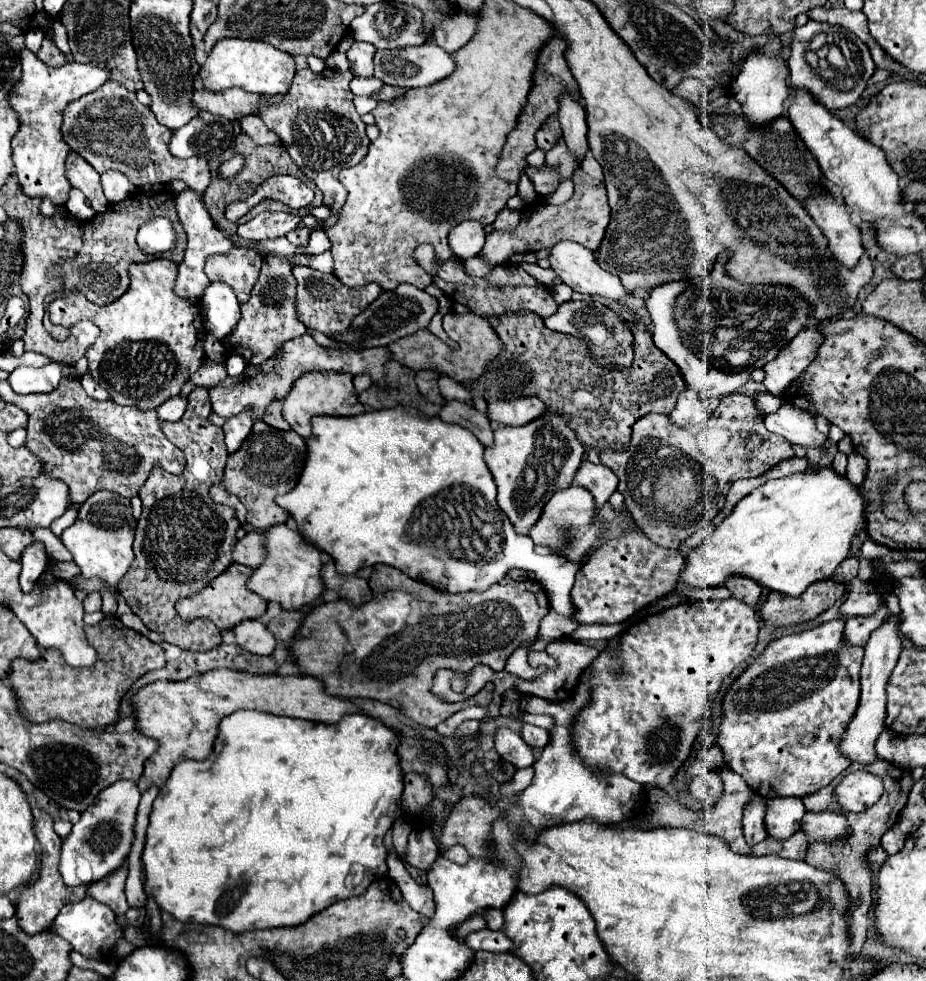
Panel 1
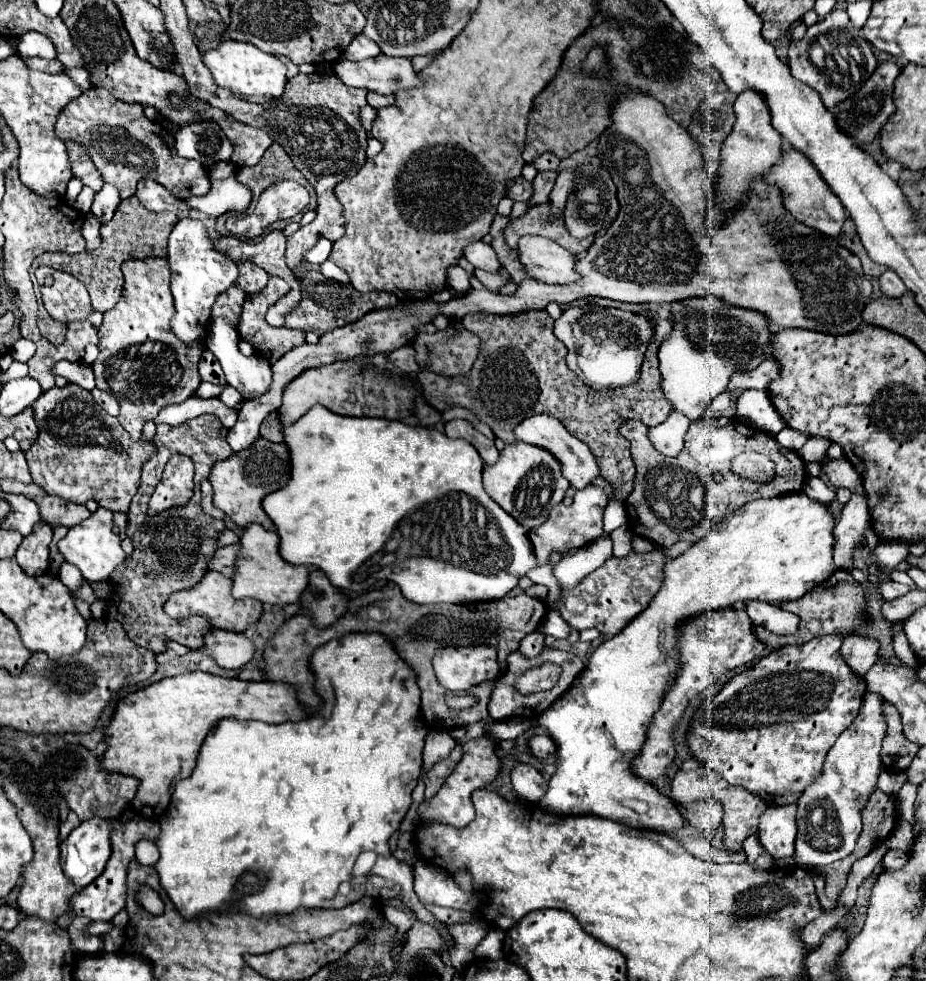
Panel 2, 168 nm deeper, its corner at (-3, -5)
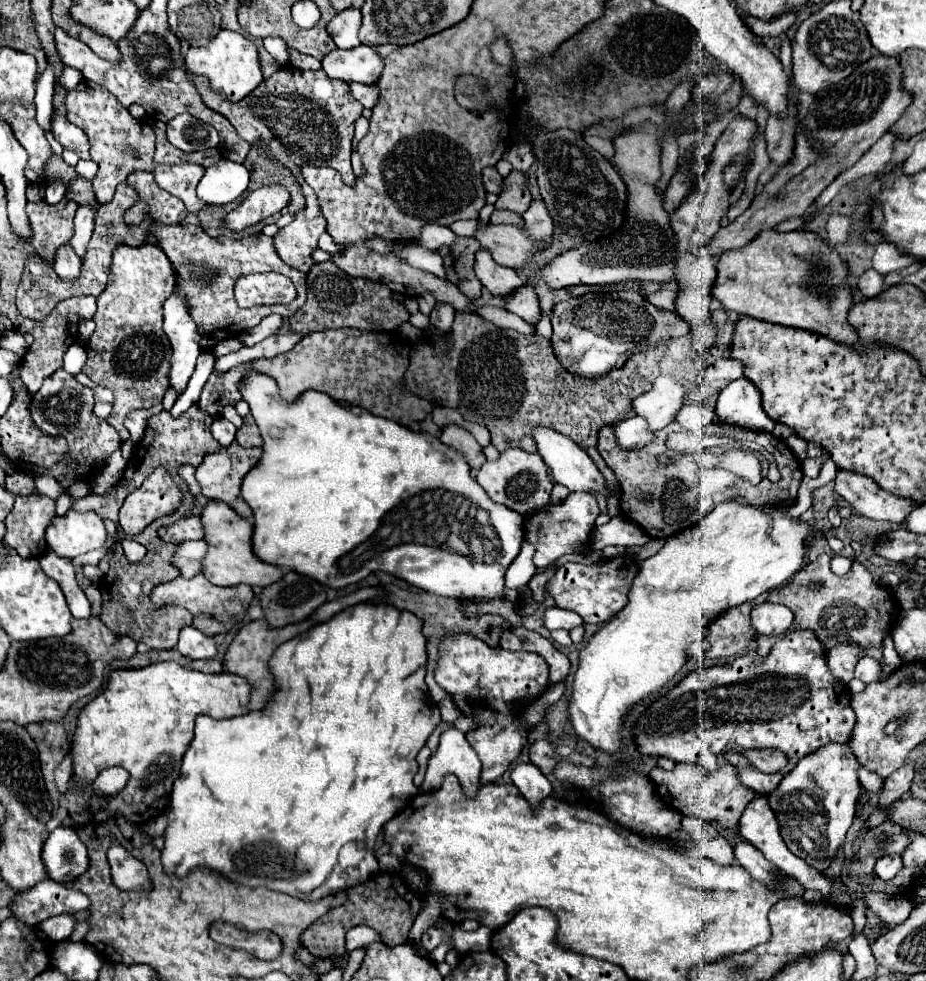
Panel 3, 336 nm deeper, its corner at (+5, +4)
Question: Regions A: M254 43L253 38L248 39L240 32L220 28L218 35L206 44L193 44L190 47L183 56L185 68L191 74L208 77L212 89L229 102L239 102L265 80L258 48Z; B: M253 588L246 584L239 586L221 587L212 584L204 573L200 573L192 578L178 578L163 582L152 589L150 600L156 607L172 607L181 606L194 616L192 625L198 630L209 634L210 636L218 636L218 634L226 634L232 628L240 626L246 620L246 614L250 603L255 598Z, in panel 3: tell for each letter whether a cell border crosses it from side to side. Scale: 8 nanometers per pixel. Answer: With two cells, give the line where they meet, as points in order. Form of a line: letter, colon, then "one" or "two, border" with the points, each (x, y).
A: one
B: one

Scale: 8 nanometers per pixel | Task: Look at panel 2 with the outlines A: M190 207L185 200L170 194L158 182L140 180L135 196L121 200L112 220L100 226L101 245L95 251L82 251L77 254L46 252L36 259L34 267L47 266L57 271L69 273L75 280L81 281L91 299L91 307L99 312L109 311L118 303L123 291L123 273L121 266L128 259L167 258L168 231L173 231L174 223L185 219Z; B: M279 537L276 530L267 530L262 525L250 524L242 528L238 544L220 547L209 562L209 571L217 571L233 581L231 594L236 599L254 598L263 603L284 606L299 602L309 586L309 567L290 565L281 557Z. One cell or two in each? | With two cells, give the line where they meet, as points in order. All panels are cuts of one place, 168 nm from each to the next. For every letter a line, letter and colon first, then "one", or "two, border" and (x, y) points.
A: two, border (134, 196), (150, 210), (169, 210), (178, 220)
B: two, border (238, 543), (239, 551), (234, 562), (231, 578)

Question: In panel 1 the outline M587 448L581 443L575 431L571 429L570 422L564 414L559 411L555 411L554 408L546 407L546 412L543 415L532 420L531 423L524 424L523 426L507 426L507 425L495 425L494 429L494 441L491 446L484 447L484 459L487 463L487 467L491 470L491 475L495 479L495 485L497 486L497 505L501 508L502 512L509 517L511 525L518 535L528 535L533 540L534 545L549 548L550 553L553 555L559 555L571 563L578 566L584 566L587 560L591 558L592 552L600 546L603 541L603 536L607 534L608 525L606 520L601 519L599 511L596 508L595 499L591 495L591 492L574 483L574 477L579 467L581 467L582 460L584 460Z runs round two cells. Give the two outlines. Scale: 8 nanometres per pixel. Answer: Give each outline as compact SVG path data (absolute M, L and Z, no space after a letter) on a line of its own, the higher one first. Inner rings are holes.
M546 407L543 415L523 426L495 425L494 441L491 446L484 447L484 459L497 486L497 505L509 517L518 535L528 535L552 494L572 486L575 473L585 458L586 450L575 431L571 429L568 418L554 408Z
M572 483L572 486L552 494L551 499L543 507L539 519L530 528L528 536L533 540L534 545L549 548L553 555L566 558L580 567L584 566L608 531L609 526L606 520L601 519L599 511L591 492L583 486Z

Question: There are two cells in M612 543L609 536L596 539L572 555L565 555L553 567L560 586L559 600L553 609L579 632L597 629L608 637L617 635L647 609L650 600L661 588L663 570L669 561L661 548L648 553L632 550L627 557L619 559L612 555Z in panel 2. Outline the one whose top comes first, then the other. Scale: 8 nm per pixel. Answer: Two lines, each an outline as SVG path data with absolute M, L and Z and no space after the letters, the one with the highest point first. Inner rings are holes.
M609 536L596 539L575 553L565 555L553 567L553 573L561 588L573 588L583 577L601 567L607 559L613 557L613 544Z
M661 548L648 553L632 550L627 557L620 559L610 557L601 567L583 577L582 582L578 582L575 587L560 587L559 600L553 609L579 632L597 629L600 634L608 637L617 635L647 609L652 597L660 590L667 561L669 558L662 553Z

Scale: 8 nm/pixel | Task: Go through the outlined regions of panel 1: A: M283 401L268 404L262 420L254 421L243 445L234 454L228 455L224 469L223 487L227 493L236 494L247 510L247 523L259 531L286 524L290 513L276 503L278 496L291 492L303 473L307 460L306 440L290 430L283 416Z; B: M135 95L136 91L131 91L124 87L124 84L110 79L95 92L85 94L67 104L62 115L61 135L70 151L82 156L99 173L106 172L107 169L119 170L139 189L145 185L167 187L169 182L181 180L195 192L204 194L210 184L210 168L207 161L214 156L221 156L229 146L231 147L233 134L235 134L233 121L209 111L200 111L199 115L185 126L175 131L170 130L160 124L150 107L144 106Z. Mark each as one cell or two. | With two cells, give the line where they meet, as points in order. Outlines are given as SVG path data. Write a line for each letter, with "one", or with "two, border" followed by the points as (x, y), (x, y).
A: two, border (261, 420), (273, 427), (289, 430)
B: two, border (174, 131), (169, 140), (168, 148), (175, 156), (202, 155), (207, 159)

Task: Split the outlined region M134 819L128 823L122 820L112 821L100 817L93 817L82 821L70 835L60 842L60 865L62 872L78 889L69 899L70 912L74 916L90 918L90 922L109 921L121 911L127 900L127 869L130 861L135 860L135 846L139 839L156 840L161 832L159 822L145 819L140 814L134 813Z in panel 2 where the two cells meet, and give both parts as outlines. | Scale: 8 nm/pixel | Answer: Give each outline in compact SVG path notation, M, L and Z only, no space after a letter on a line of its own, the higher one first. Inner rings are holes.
M134 813L134 819L128 823L120 823L122 820L112 821L111 855L101 876L83 889L78 889L69 899L70 912L74 916L90 918L90 922L109 921L121 911L127 900L127 869L130 861L135 860L135 846L139 839L156 840L161 832L159 822L145 819L140 814Z
M93 817L82 821L70 835L60 842L60 865L62 872L74 883L77 889L83 889L97 880L104 872L111 855L110 835L113 832L111 819Z

